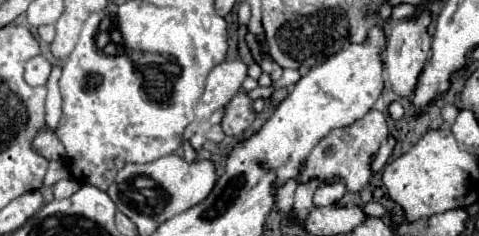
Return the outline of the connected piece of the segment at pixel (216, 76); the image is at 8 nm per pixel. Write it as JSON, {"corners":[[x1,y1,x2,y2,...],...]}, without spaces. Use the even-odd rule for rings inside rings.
{"corners":[[240,59,218,63,208,75,206,91,196,105,196,117,210,117,216,109,224,107,242,87,242,81,246,79,246,69,246,63,242,63]]}

